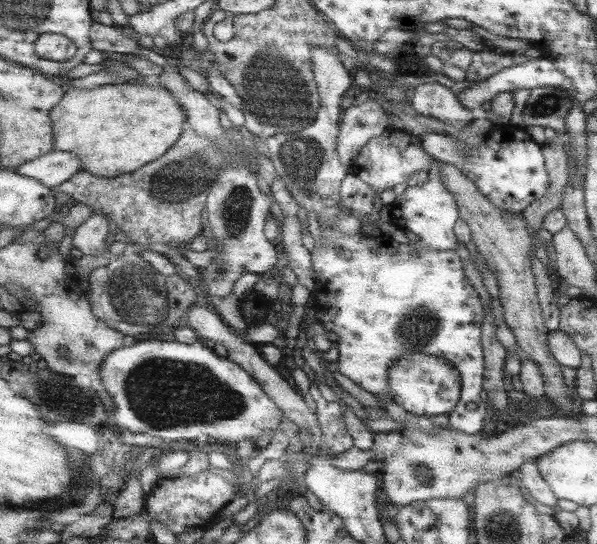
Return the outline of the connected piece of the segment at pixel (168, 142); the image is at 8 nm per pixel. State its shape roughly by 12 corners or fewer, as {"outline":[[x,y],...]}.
{"outline":[[160,81],[68,87],[54,151],[113,178],[167,154],[186,112]]}

